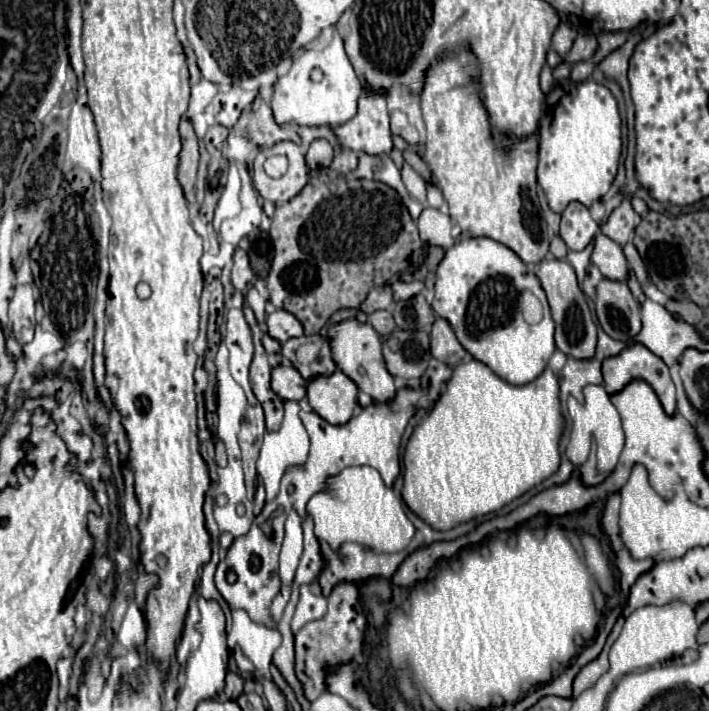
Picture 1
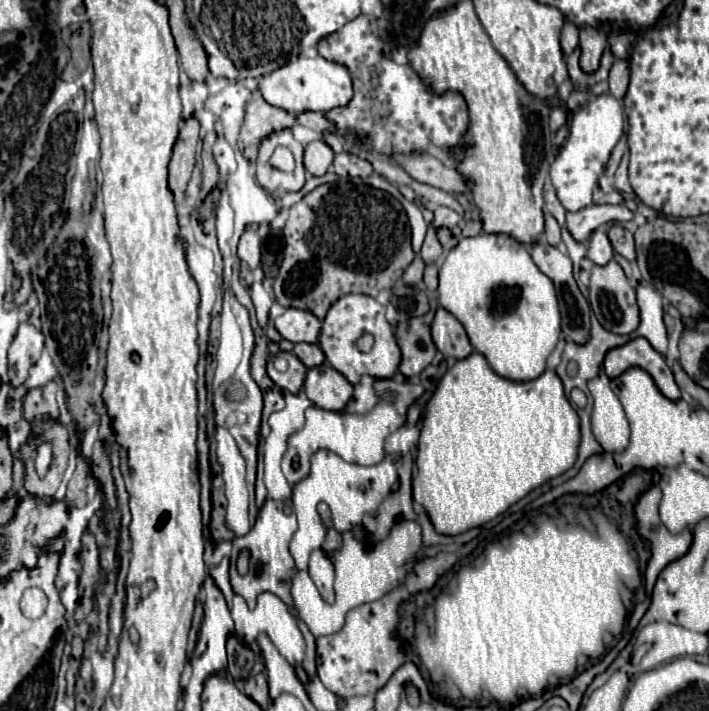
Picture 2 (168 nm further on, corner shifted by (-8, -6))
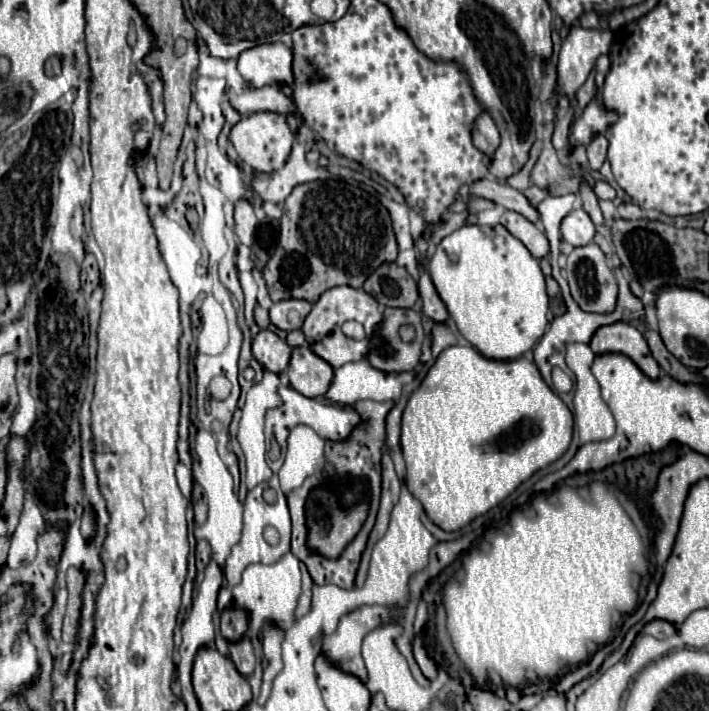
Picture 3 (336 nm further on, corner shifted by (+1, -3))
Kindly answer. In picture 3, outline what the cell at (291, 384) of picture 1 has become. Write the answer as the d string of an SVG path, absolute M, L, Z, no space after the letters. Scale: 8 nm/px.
M265 328L253 338L253 356L271 372L281 372L289 364L291 348L273 330Z

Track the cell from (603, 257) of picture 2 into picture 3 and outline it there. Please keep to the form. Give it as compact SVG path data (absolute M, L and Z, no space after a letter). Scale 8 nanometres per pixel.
M583 208L569 212L569 216L565 216L565 220L561 222L561 236L571 246L589 244L593 240L593 234L595 234L595 226Z

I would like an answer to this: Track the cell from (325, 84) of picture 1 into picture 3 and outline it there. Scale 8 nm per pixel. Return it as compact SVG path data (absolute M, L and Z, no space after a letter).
M257 44L237 58L243 80L261 88L265 84L293 84L293 52L285 44Z

